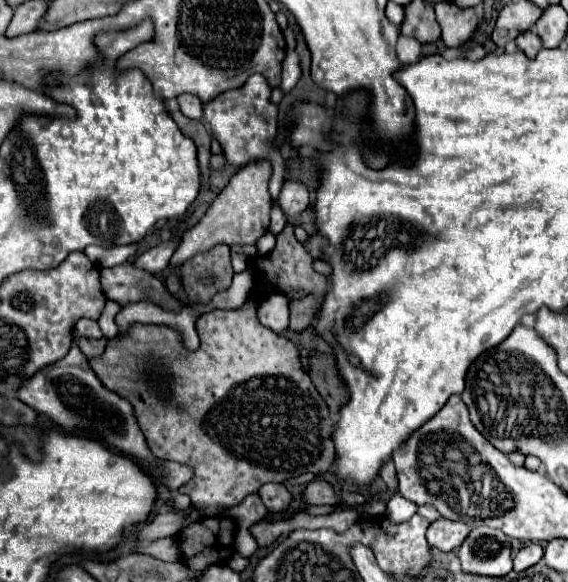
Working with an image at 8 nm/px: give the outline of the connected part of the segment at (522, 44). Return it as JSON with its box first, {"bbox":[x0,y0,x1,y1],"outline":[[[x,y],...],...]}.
{"bbox":[516,32,542,58],"outline":[[[524,32],[516,38],[516,46],[520,52],[524,52],[528,58],[534,58],[538,54],[538,50],[542,48],[540,38],[534,32]]]}

